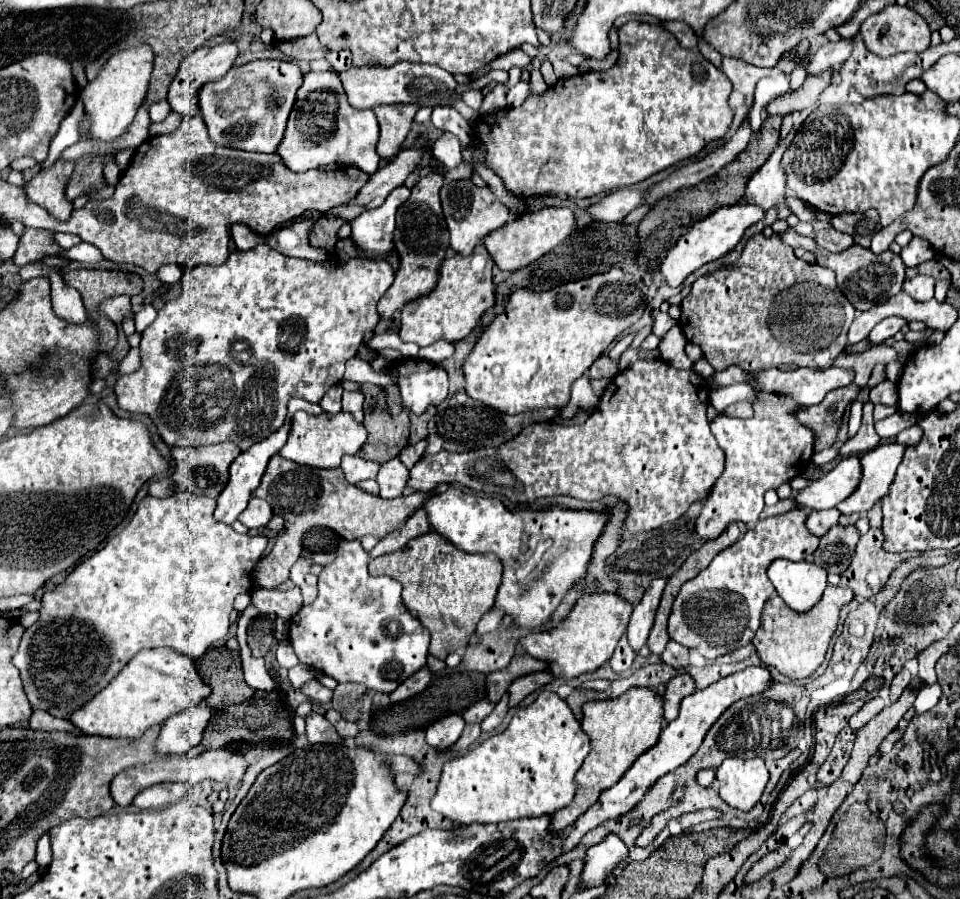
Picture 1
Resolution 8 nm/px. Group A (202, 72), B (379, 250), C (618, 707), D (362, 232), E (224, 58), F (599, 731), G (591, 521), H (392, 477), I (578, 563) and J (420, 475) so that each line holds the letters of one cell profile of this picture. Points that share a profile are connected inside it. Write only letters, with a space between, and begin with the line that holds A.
A E
B D
C F
G I
H
J

